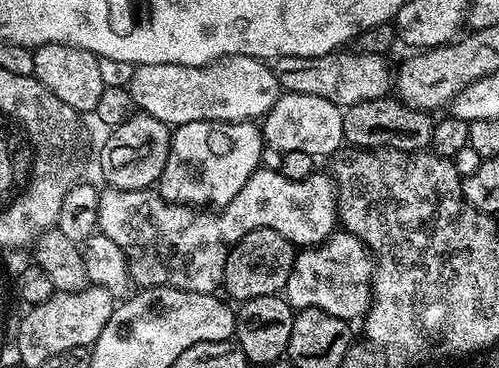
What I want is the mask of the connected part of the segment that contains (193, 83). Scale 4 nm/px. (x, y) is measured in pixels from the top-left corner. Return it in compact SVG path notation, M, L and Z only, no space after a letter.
M234 54L206 66L146 64L137 66L127 86L136 101L136 110L162 120L170 128L191 122L250 122L263 119L281 96L280 82L267 61Z

